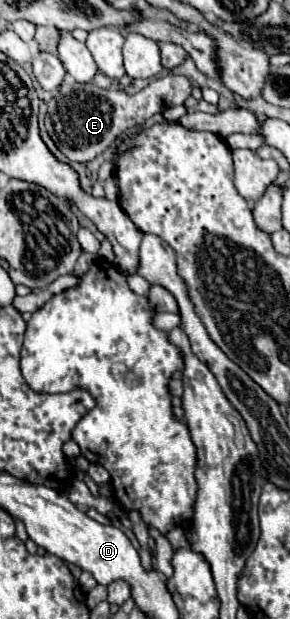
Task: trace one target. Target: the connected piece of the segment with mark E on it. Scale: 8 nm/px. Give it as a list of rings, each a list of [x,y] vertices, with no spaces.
[[[182,75],[156,77],[142,91],[128,95],[124,91],[108,91],[90,83],[64,83],[48,103],[46,129],[58,149],[70,161],[92,161],[108,149],[128,127],[142,125],[148,117],[164,107],[182,105],[192,93],[192,85]]]

